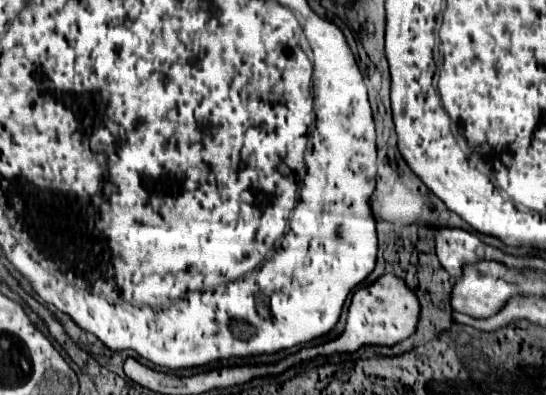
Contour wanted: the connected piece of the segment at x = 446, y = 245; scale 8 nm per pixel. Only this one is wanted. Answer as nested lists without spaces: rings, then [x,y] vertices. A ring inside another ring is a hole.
[[[444,227],[436,235],[436,255],[442,263],[442,267],[454,277],[460,277],[462,265],[476,263],[480,259],[496,259],[502,263],[510,263],[510,257],[506,257],[504,251],[484,245],[476,235],[458,229],[458,227]]]

